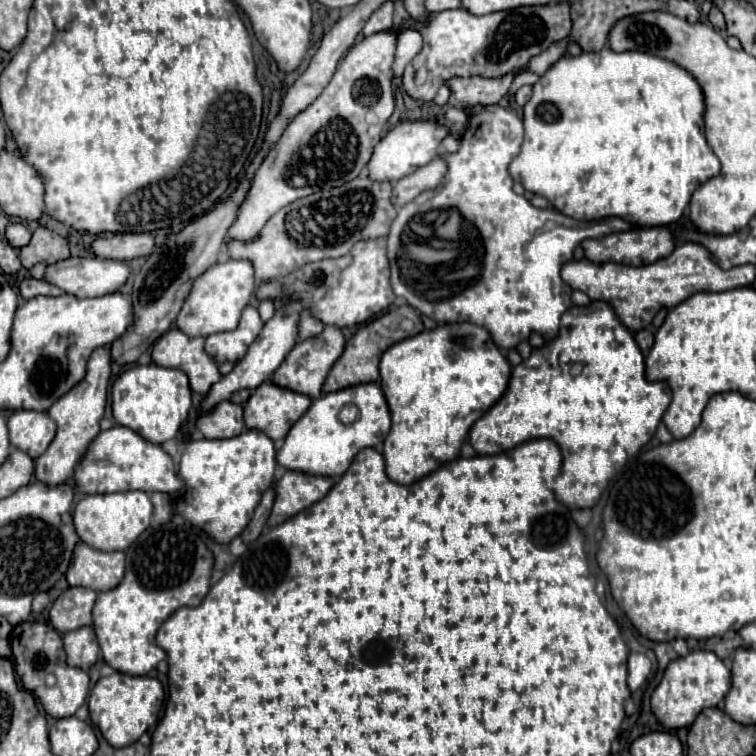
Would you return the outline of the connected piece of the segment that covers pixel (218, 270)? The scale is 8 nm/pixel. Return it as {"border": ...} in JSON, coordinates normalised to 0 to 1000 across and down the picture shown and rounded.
{"border":[[[298,344],[284,352],[279,352],[261,373],[255,373],[255,384],[250,384],[250,394],[245,394],[245,405],[234,415],[234,434],[242,442],[250,442],[253,447],[269,444],[284,439],[303,439],[311,437],[319,421],[321,407],[329,402],[329,397],[337,389],[337,362],[335,352],[327,344]]]}

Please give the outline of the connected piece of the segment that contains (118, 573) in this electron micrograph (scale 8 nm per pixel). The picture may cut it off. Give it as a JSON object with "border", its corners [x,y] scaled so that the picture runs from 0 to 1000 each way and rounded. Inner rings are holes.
{"border":[[[107,717],[97,728],[89,770],[91,775],[112,775],[126,783],[139,783],[163,767],[163,754],[163,730],[134,730]]]}

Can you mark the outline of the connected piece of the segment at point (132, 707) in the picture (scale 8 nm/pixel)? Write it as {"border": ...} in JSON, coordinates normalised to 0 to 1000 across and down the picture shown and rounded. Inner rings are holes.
{"border":[[[149,889],[147,894],[131,897],[118,921],[118,950],[134,966],[136,976],[149,989],[163,989],[181,981],[200,960],[208,958],[216,934],[216,907],[197,894],[165,894]]]}

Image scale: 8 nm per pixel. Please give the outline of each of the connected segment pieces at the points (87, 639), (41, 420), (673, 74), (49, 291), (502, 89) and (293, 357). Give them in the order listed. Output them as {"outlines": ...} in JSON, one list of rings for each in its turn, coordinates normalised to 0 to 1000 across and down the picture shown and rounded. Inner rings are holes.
{"outlines":[[[[110,828],[104,833],[89,836],[83,841],[89,876],[91,881],[102,881],[107,886],[118,886],[131,868],[131,852],[120,828]]],[[[22,542],[9,556],[12,566],[12,585],[33,595],[41,606],[52,606],[67,582],[73,579],[75,561],[65,553],[62,545],[46,545],[46,542]]],[[[803,61],[800,66],[792,66],[792,69],[769,69],[766,74],[745,74],[710,106],[710,111],[705,111],[705,124],[700,135],[692,140],[692,164],[694,164],[692,196],[687,206],[673,217],[673,230],[681,241],[689,241],[694,251],[724,262],[739,280],[747,280],[747,286],[755,286],[761,291],[795,291],[806,286],[819,286],[843,299],[885,299],[901,288],[903,278],[911,270],[914,257],[930,241],[948,233],[954,222],[948,206],[940,201],[933,185],[930,146],[933,146],[930,122],[925,111],[919,108],[919,103],[909,93],[903,93],[901,87],[880,77],[853,71],[853,69],[821,69],[819,71],[819,69],[806,66]],[[718,138],[731,138],[739,146],[739,153],[731,161],[718,159],[716,146],[713,146]]],[[[33,368],[33,370],[28,373],[25,384],[28,384],[28,392],[30,392],[33,397],[38,397],[38,394],[44,394],[44,392],[52,392],[52,389],[57,389],[57,392],[81,392],[81,389],[83,389],[81,381],[70,378],[70,376],[62,373],[62,370],[49,370],[49,368]]],[[[671,98],[665,103],[644,106],[644,103],[599,103],[591,108],[597,116],[597,140],[620,143],[631,138],[657,138],[665,127],[673,124],[673,114],[684,98]]],[[[430,431],[430,437],[419,447],[406,447],[388,458],[388,463],[380,468],[377,479],[364,489],[358,505],[364,505],[366,511],[374,511],[374,513],[398,519],[417,529],[425,524],[425,511],[433,500],[433,492],[438,489],[440,479],[454,468],[454,460],[456,460],[454,439],[446,431]]]]}

